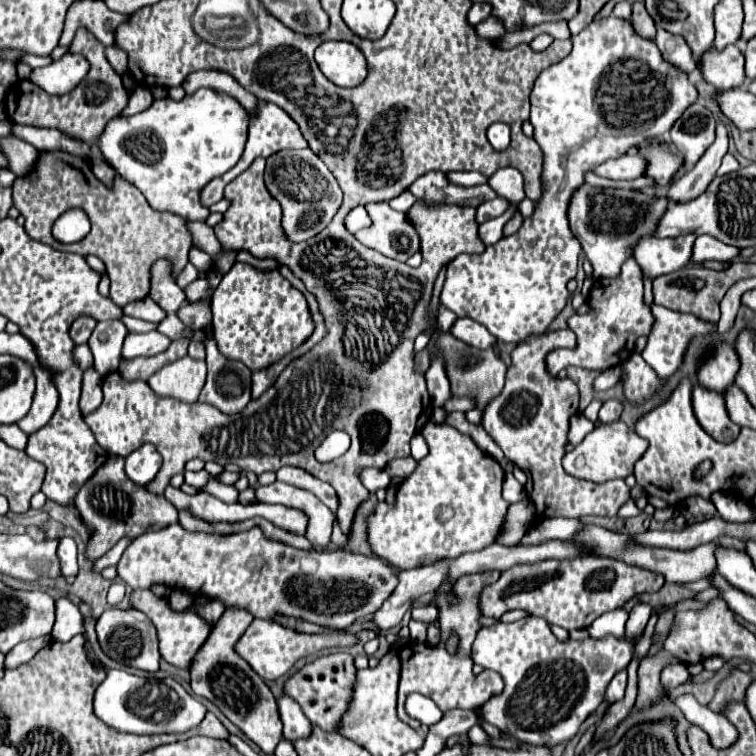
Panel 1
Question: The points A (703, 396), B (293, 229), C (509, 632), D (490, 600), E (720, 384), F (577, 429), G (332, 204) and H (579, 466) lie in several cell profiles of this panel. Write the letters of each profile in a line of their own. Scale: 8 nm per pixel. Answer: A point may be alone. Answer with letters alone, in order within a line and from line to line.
A
B G
C
D
E
F
H

